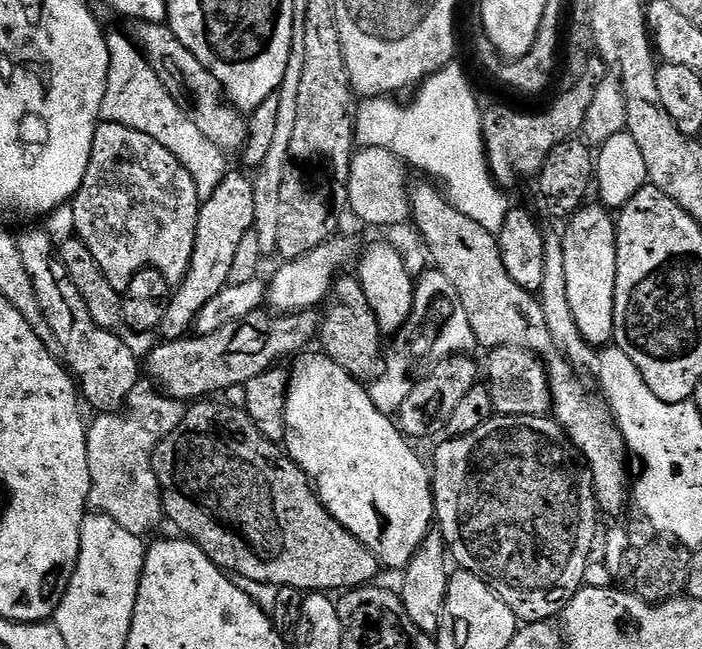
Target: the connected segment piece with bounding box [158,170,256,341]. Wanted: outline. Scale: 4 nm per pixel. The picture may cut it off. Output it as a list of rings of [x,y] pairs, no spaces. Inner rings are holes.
[[[229,171],[218,190],[214,190],[214,194],[201,203],[192,265],[186,278],[173,291],[170,310],[166,310],[166,318],[162,318],[158,329],[165,341],[183,340],[195,329],[199,311],[229,285],[230,266],[238,255],[238,246],[242,246],[242,238],[253,231],[256,186],[251,175],[240,172]]]

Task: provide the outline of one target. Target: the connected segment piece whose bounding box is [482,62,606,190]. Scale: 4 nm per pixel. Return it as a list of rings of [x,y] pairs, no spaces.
[[[595,63],[585,70],[584,77],[577,84],[570,85],[545,112],[515,112],[504,104],[483,109],[484,154],[488,158],[488,171],[501,188],[511,190],[519,180],[527,176],[535,177],[554,146],[583,133],[586,114],[594,103],[594,94],[606,79],[605,65]]]

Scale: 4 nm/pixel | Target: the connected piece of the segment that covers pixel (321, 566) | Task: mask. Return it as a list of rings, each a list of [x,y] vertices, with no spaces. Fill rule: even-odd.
[[[196,402],[185,411],[184,420],[178,426],[178,430],[174,430],[162,441],[156,445],[156,452],[152,456],[152,468],[156,471],[158,478],[158,486],[162,494],[162,502],[164,503],[164,515],[170,521],[173,520],[178,527],[181,528],[183,535],[187,539],[193,540],[209,558],[224,569],[225,573],[231,574],[233,577],[239,578],[241,581],[253,580],[256,583],[272,584],[278,588],[297,588],[299,592],[305,594],[309,592],[323,592],[325,594],[336,594],[341,590],[351,590],[354,588],[363,588],[371,585],[372,580],[379,572],[382,572],[382,565],[376,559],[376,555],[368,549],[362,542],[358,542],[358,538],[354,538],[354,534],[350,534],[347,530],[336,521],[334,517],[324,509],[324,503],[306,473],[292,461],[291,456],[277,441],[268,440],[258,430],[258,426],[252,424],[248,413],[243,407],[233,406],[228,402],[222,404],[212,404],[216,402]]]

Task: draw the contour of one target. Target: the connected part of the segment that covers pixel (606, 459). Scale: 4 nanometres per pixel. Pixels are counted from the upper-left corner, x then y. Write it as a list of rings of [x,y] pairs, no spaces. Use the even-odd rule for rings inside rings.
[[[413,183],[408,198],[411,204],[411,223],[416,223],[417,230],[424,235],[424,244],[432,255],[434,268],[449,279],[452,291],[458,297],[458,305],[466,312],[478,344],[488,350],[518,346],[543,359],[548,369],[555,419],[592,471],[599,511],[622,511],[624,503],[627,500],[629,503],[630,500],[630,453],[628,445],[624,443],[624,435],[620,433],[611,408],[597,393],[596,397],[594,393],[588,392],[576,369],[558,351],[546,326],[539,299],[518,286],[510,274],[506,274],[497,237],[482,230],[474,218],[466,218],[463,210],[449,200],[447,195],[441,194],[441,191],[439,194],[430,184]]]

